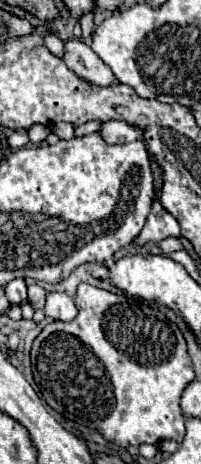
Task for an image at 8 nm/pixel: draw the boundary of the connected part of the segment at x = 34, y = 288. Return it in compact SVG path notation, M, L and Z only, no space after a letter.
M30 284L28 286L28 302L32 304L34 310L44 308L44 298L46 298L46 290L38 284Z

